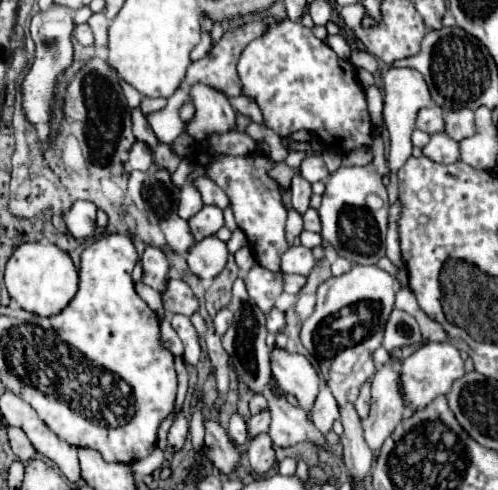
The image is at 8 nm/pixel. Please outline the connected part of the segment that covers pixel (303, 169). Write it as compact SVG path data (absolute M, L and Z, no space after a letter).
M308 154L302 160L302 164L300 164L298 170L300 170L300 176L306 178L308 182L318 182L318 180L324 182L330 176L330 172L328 172L322 156L316 156L316 154Z

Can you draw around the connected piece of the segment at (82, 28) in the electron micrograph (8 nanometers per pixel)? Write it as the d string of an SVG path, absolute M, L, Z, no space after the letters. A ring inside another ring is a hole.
M78 24L78 26L74 28L74 36L76 36L76 40L78 40L82 46L92 46L92 44L94 44L94 34L92 34L92 30L90 30L88 24Z

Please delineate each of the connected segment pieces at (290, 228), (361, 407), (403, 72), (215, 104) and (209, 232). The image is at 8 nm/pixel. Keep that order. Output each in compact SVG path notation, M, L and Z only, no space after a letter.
M296 210L288 212L288 222L286 222L286 232L290 232L290 244L294 244L296 236L302 232L302 216Z
M370 382L364 384L364 388L360 390L360 396L356 400L356 410L360 412L362 418L368 416L368 410L370 410Z
M388 68L384 74L384 124L390 134L390 154L388 154L388 166L392 174L396 174L404 162L412 156L412 130L416 124L416 114L420 108L432 106L432 98L428 92L428 86L420 72L414 68Z
M194 84L188 90L194 106L196 116L186 126L186 132L196 140L206 140L210 134L222 134L236 126L236 114L230 106L226 94L220 90L206 86L206 84Z
M204 206L198 214L194 214L190 220L190 230L196 242L214 236L222 226L224 226L224 218L222 218L222 210L220 208L212 208L212 206Z

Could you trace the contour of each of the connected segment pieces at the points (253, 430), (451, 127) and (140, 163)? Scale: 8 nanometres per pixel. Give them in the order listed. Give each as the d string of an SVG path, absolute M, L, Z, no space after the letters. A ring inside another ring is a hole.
M266 408L266 410L254 414L248 420L248 432L250 432L250 436L258 436L262 432L268 432L268 424L270 424L270 410Z
M460 108L460 110L450 110L444 116L446 122L446 132L448 136L452 136L454 140L464 140L468 136L476 134L476 126L474 126L474 112L470 108Z
M136 142L130 148L130 158L128 158L128 166L132 170L142 170L146 172L152 166L152 150L144 144L144 142Z

